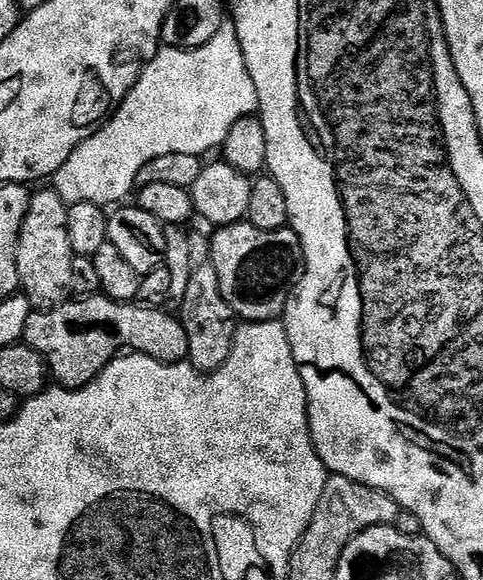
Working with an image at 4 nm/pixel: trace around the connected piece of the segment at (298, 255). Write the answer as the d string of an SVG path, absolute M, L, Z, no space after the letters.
M246 221L220 226L215 233L210 236L211 260L225 301L240 320L249 323L278 320L303 276L303 246L297 233L290 229L257 229Z

